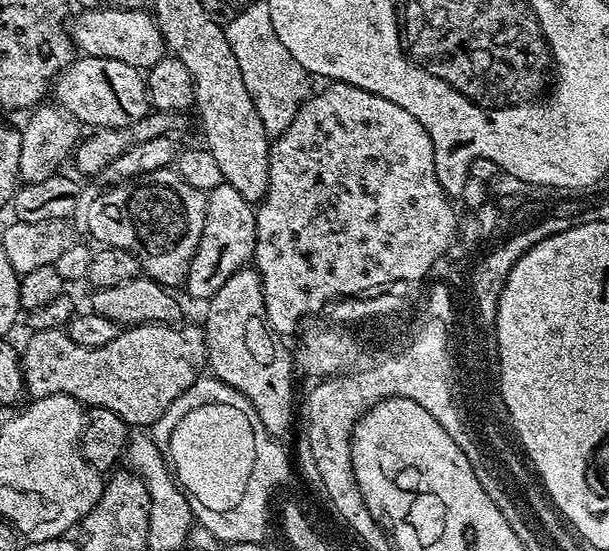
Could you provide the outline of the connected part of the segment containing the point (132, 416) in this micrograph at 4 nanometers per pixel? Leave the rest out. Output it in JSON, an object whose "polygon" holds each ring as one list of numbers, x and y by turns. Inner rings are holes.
{"polygon":[[171,323,127,327,113,339,113,343,96,349,73,343,73,339,69,339,69,335,63,329,32,332,28,336,23,353,21,349,21,368,26,392,31,392,30,396,35,399,64,393,66,397,72,397,84,406,100,405,113,411,128,427,147,427,143,425,151,425,154,421,162,422,170,404,194,384,196,378,204,372,202,369,208,364,204,330,194,329,191,325,185,326,184,329,175,328,179,327]]}

